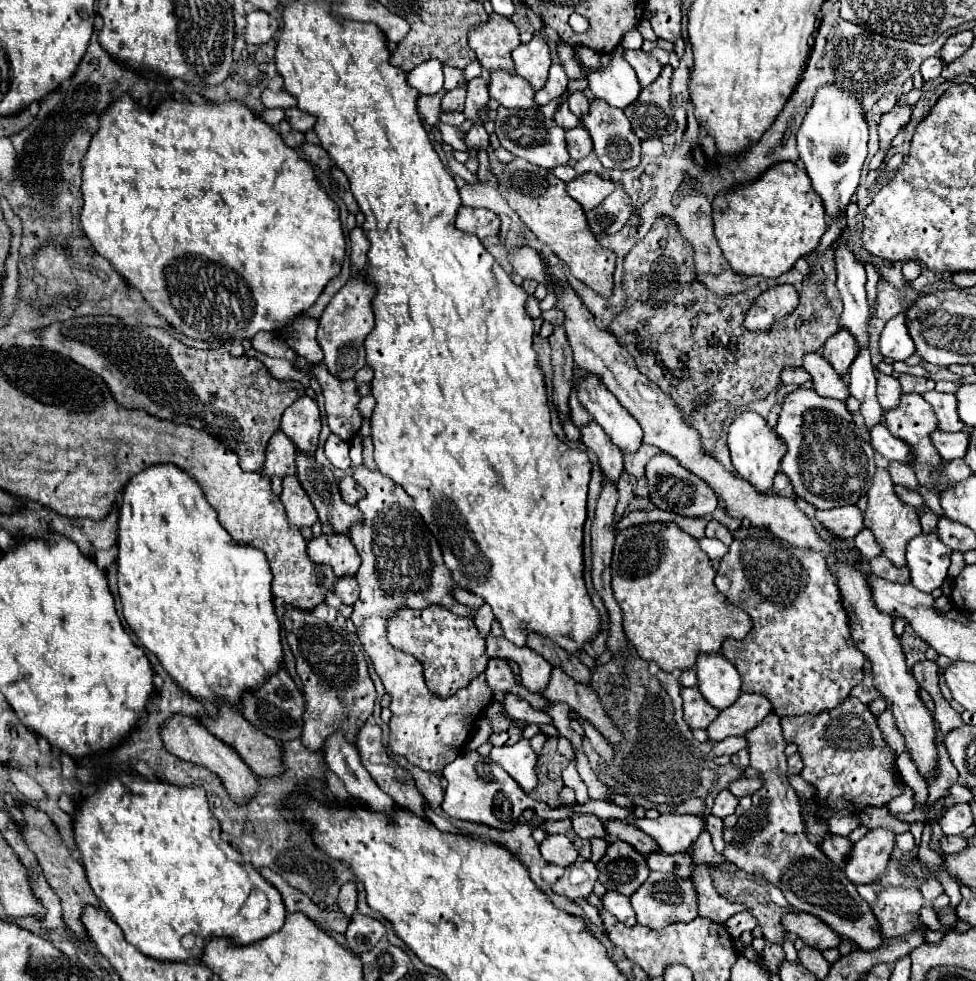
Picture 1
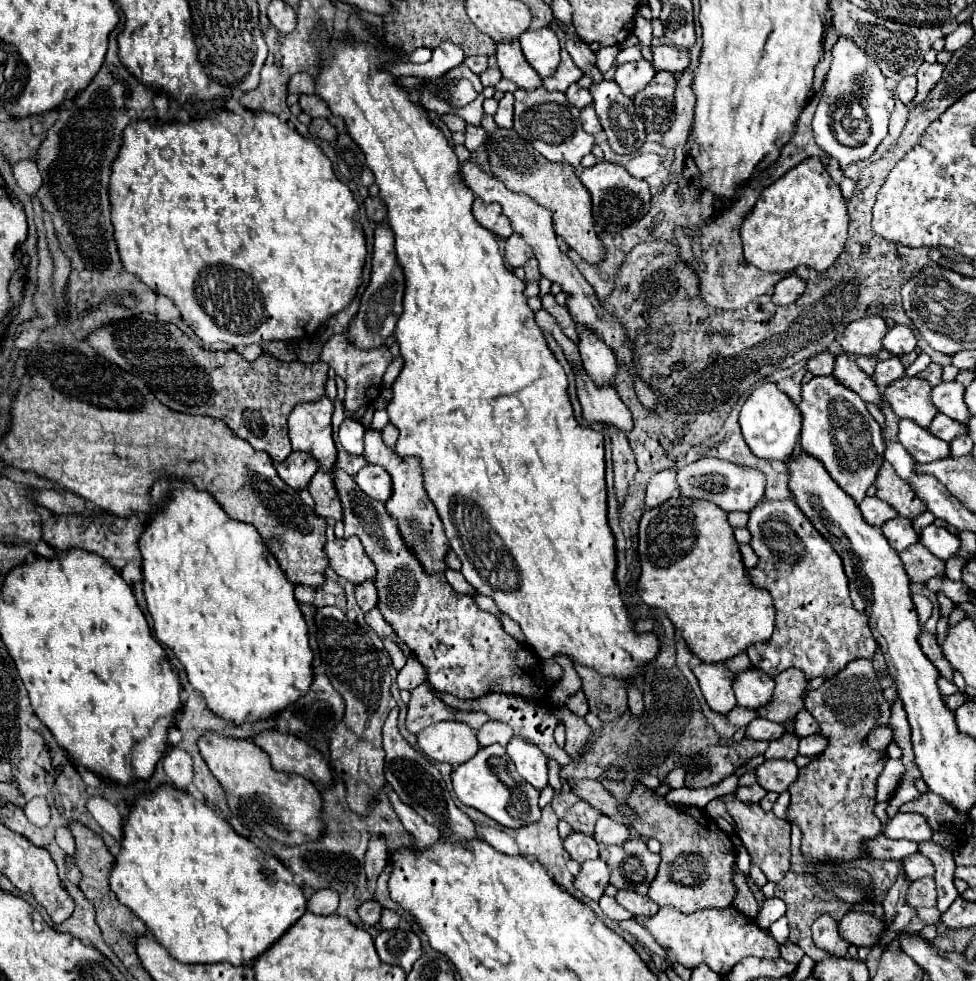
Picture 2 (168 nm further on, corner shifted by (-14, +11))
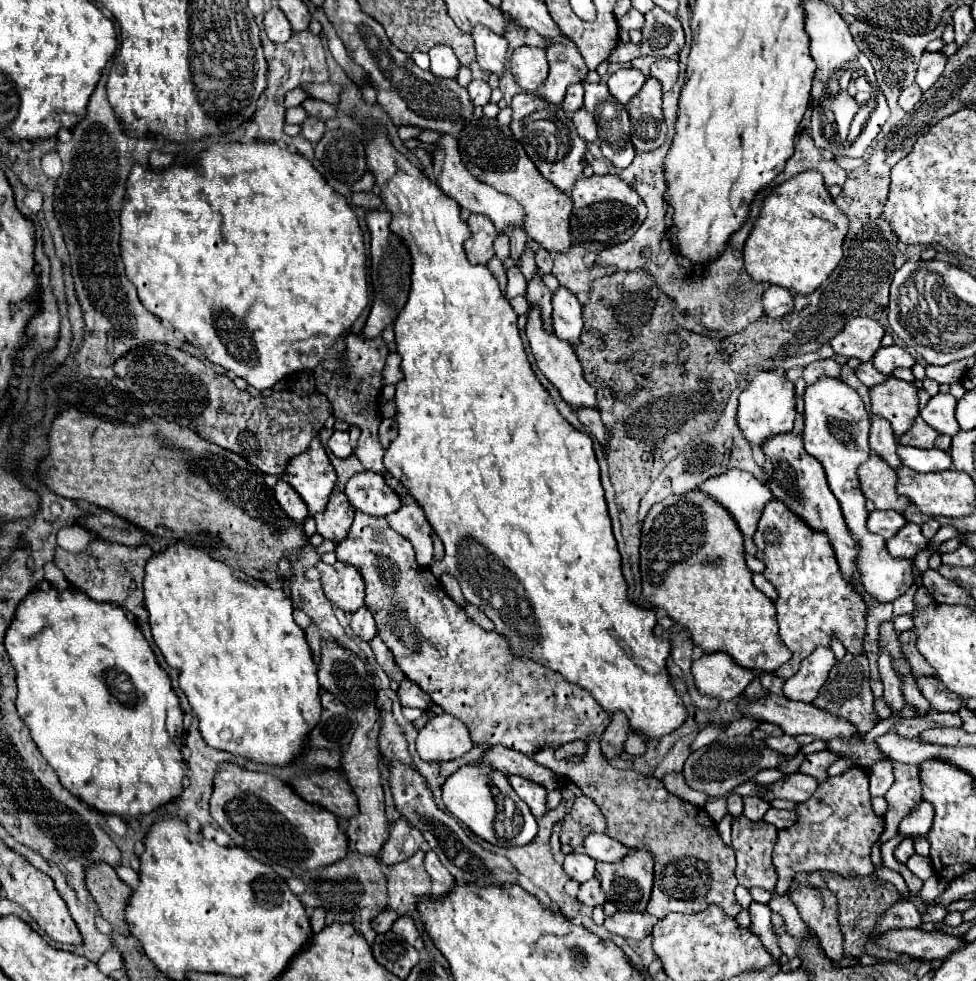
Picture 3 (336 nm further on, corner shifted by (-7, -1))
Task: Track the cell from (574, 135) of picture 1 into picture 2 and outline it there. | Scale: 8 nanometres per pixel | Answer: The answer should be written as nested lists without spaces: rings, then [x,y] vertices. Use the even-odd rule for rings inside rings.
[[[587,106],[587,108],[581,110],[581,122],[583,122],[583,128],[585,128],[589,134],[599,134],[599,132],[603,130],[593,106]]]

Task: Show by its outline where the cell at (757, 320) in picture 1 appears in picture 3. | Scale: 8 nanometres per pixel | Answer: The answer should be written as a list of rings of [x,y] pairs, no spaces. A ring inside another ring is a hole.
[[[770,286],[764,296],[764,314],[766,316],[784,316],[794,308],[794,298],[788,288],[782,286]]]

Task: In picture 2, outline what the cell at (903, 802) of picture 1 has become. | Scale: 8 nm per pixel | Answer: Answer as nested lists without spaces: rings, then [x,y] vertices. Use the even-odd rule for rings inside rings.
[[[889,758],[881,776],[879,776],[879,780],[877,780],[877,800],[879,802],[889,801],[893,790],[899,784],[899,780],[903,778],[903,774],[905,774],[905,768],[903,768],[901,760],[891,760]]]

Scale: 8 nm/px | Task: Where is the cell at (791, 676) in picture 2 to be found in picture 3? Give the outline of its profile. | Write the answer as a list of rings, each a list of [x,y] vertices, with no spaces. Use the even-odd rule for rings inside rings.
[[[816,648],[808,658],[802,660],[800,670],[784,682],[782,694],[788,700],[812,702],[818,696],[820,686],[828,678],[834,662],[834,652],[830,648]]]

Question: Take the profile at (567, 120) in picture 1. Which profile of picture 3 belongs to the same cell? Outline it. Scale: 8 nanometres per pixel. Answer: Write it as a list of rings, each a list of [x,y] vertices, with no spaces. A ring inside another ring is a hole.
[[[578,82],[578,84],[572,84],[572,86],[568,88],[566,98],[564,98],[564,102],[562,102],[562,110],[568,112],[568,114],[574,114],[576,110],[582,108],[582,104],[584,104],[584,88],[582,88],[582,84]]]

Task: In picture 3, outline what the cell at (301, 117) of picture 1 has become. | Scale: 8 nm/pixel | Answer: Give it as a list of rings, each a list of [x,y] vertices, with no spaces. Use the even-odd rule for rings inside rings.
[[[306,98],[302,104],[300,104],[308,116],[312,118],[318,118],[318,120],[330,120],[330,118],[336,118],[336,108],[326,104],[326,102],[320,102],[320,100],[314,100],[314,98]]]

